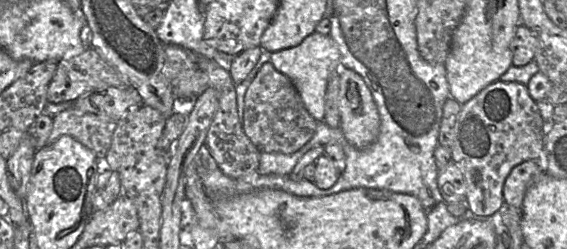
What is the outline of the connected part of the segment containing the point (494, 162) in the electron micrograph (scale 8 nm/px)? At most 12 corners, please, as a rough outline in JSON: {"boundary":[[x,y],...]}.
{"boundary":[[521,83],[462,105],[451,160],[473,214],[505,204],[546,134]]}

